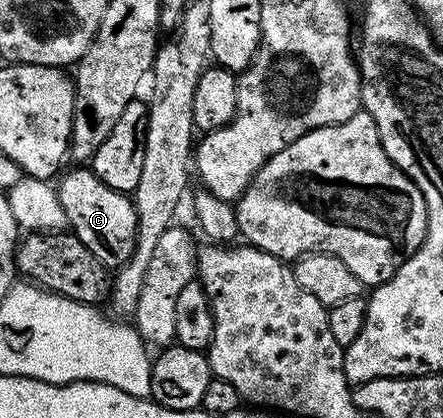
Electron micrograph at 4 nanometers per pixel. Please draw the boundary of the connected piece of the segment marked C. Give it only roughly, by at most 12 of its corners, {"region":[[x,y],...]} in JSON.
{"region":[[92,168],[55,185],[68,228],[106,267],[137,245],[132,196]]}

